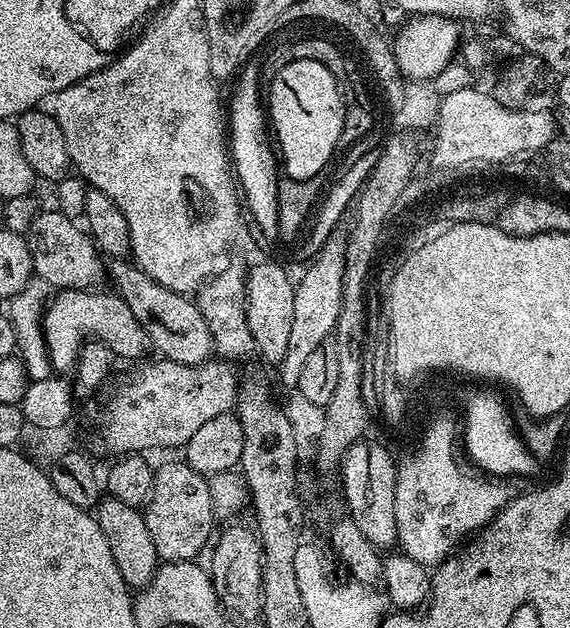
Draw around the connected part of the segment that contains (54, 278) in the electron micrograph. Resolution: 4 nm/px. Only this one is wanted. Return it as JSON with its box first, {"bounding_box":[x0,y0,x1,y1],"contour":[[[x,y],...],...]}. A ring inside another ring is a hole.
{"bounding_box":[24,210,104,290],"contour":[[[42,210],[24,234],[32,254],[34,275],[49,284],[51,289],[94,290],[101,285],[98,283],[102,278],[104,280],[104,260],[99,253],[98,246],[81,227],[78,229],[78,226],[62,212]]]}

